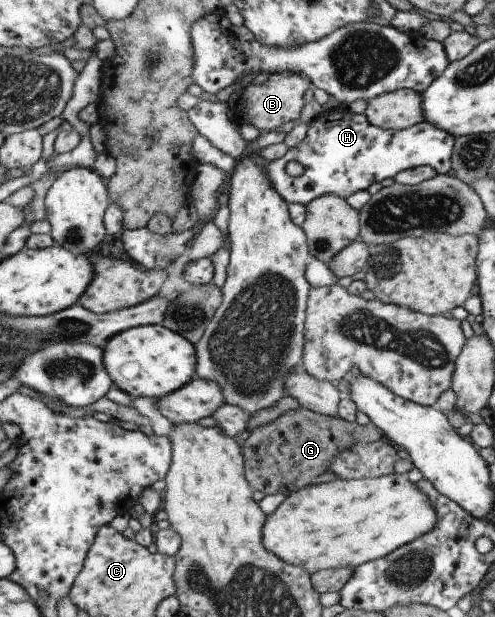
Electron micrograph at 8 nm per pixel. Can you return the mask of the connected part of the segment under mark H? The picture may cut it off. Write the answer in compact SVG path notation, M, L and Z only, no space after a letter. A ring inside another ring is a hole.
M340 106L333 111L322 111L309 126L306 139L301 141L298 147L292 147L280 159L271 161L266 167L261 167L261 171L272 179L276 191L290 205L297 203L307 206L316 198L328 194L339 195L348 199L358 191L366 191L372 183L380 183L384 179L394 180L401 171L428 166L433 167L438 174L447 174L453 165L456 138L454 135L450 135L448 131L437 128L436 125L432 125L428 121L404 130L387 130L372 125L366 114L352 113L346 106ZM292 161L303 166L303 174L292 177L286 171L288 163L292 163Z

